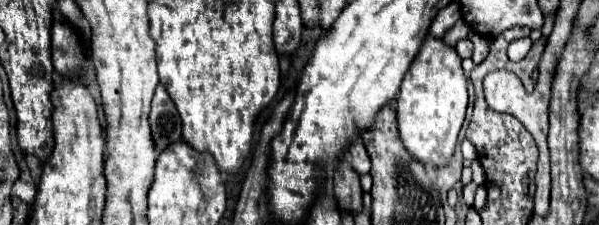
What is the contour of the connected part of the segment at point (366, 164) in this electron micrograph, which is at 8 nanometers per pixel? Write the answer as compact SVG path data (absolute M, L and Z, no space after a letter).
M359 139L349 147L349 153L351 153L351 167L353 167L359 175L369 173L371 161L369 161L369 155L367 155L367 151L365 151L365 147L361 145Z

